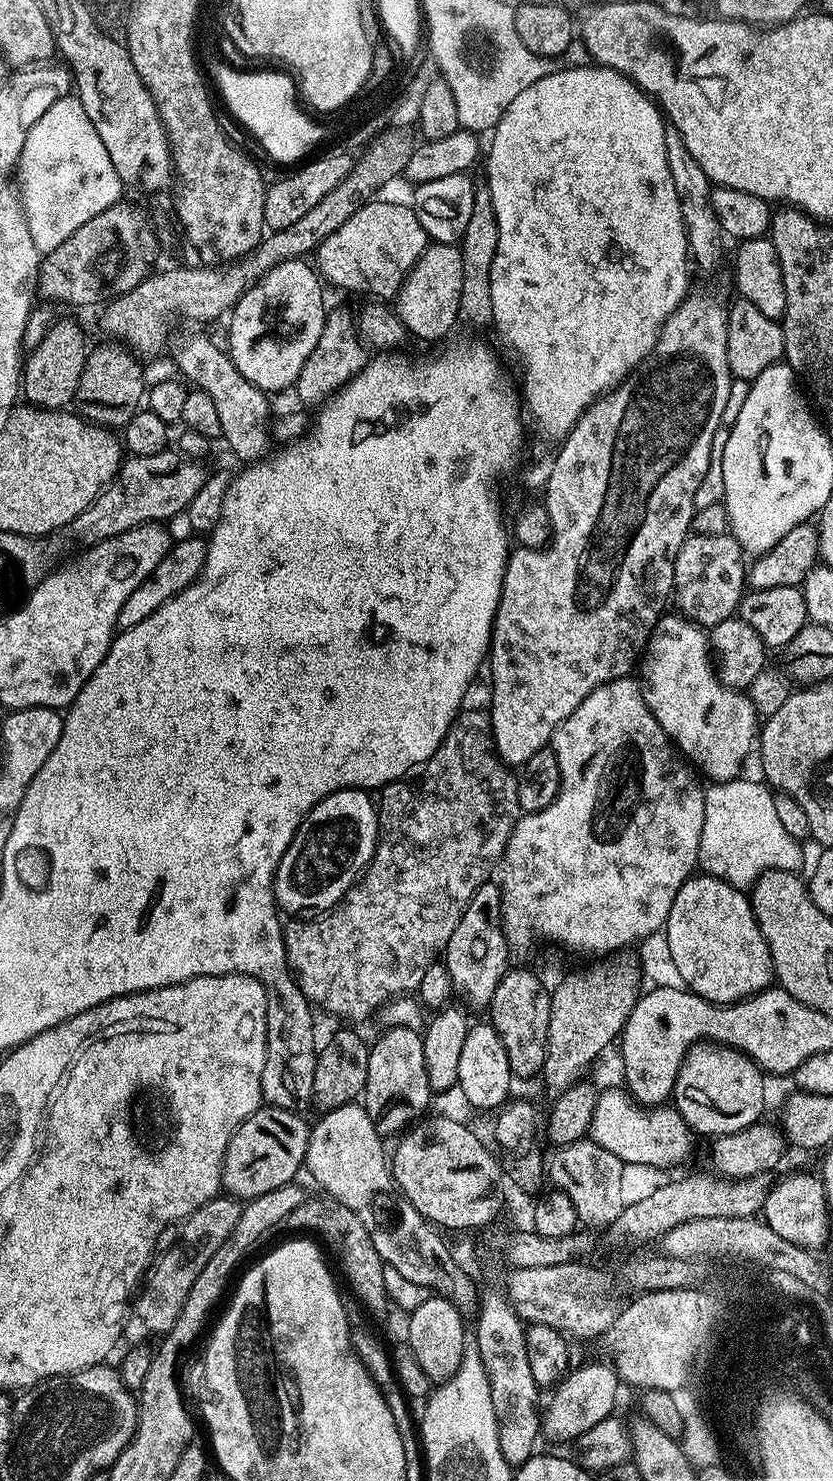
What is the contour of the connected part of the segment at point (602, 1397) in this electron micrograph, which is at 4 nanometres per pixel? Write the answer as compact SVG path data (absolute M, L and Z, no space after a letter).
M596 1360L593 1364L584 1364L581 1368L573 1367L551 1393L552 1401L547 1401L546 1411L542 1416L542 1432L552 1440L575 1442L580 1435L592 1427L598 1426L616 1409L616 1395L622 1389L622 1381L611 1363Z

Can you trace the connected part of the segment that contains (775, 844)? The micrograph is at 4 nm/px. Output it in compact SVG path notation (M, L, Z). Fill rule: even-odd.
M744 779L727 780L725 784L714 782L705 789L697 860L697 867L705 875L717 876L741 890L755 884L764 872L775 868L796 872L802 848L801 841L790 838L782 827L776 809L776 796L769 785L759 779Z

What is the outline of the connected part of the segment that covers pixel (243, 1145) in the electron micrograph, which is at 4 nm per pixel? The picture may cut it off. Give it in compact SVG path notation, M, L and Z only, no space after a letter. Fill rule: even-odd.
M262 1106L253 1116L243 1120L226 1146L223 1191L247 1202L258 1198L258 1194L267 1194L270 1190L278 1190L278 1186L293 1183L305 1167L310 1124L302 1117L300 1112Z

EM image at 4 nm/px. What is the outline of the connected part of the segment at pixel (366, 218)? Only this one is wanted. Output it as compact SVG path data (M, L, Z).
M381 198L373 199L371 202L362 205L361 208L351 216L330 238L326 238L314 253L315 263L318 265L318 272L325 281L337 284L340 288L349 288L352 292L369 292L369 297L386 298L382 296L395 297L408 273L418 262L418 258L424 253L430 243L430 237L424 231L422 222L416 217L415 207L404 204L387 204Z

